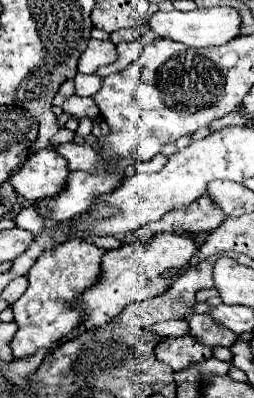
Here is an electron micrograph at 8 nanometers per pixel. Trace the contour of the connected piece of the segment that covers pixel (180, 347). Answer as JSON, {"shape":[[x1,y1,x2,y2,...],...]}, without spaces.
{"shape":[[191,334,183,338,165,338,157,346,157,358,169,364,173,370,185,370,197,362,209,360,213,356,213,348,199,344]]}

